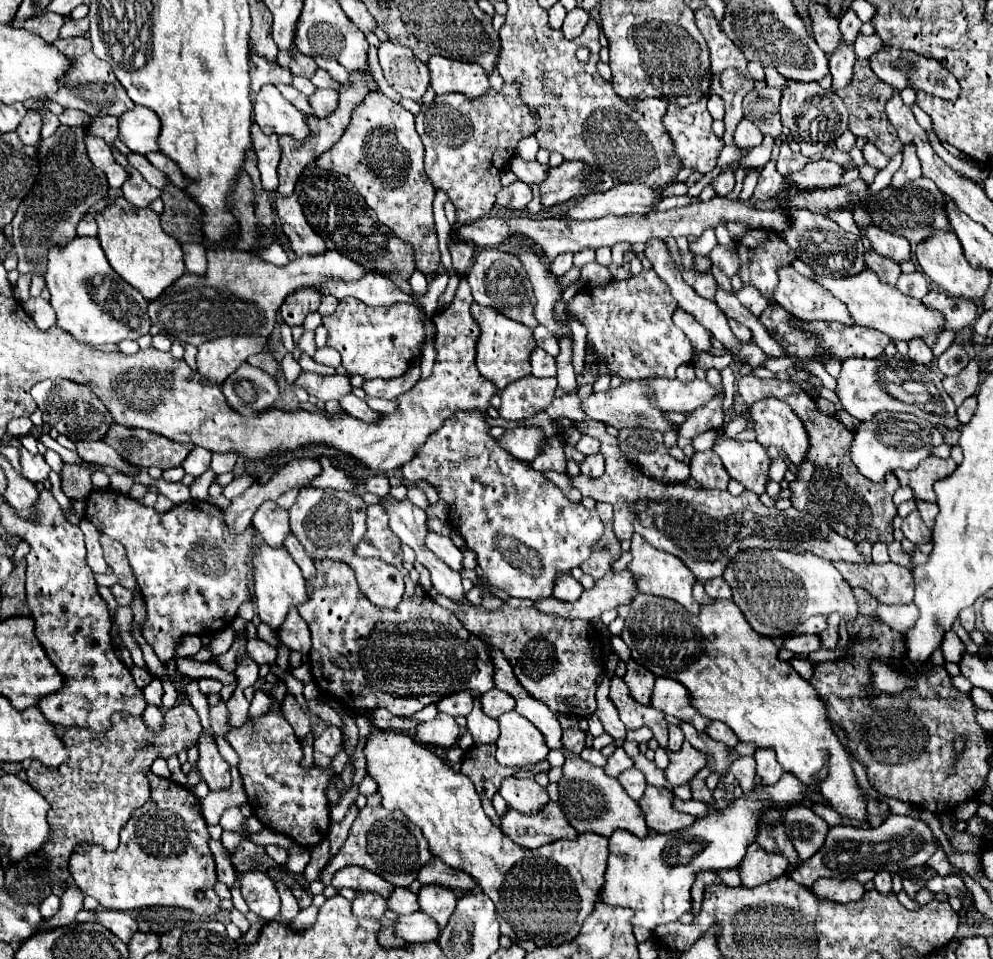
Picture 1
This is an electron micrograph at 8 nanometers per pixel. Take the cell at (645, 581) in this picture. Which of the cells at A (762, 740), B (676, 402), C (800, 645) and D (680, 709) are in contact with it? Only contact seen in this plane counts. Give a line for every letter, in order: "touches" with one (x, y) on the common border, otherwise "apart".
A: touches (671, 600)
B: apart
C: apart
D: apart

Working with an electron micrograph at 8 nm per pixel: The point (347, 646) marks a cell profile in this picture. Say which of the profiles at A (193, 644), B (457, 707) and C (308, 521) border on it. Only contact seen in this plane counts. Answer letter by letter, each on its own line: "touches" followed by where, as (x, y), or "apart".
A: apart
B: touches (454, 693)
C: touches (335, 559)

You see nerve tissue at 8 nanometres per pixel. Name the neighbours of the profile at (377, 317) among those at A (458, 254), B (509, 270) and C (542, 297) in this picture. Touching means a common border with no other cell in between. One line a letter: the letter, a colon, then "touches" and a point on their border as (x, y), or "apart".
A: apart
B: apart
C: apart

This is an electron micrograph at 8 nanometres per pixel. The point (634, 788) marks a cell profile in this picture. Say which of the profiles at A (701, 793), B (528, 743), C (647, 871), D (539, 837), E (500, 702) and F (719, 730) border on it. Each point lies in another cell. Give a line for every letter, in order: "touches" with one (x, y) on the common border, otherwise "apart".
A: apart
B: apart
C: apart
D: apart
E: apart
F: apart

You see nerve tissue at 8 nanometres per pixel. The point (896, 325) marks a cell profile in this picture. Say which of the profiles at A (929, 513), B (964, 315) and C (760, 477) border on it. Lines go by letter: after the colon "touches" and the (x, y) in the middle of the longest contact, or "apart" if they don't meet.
A: apart
B: touches (937, 310)
C: apart

